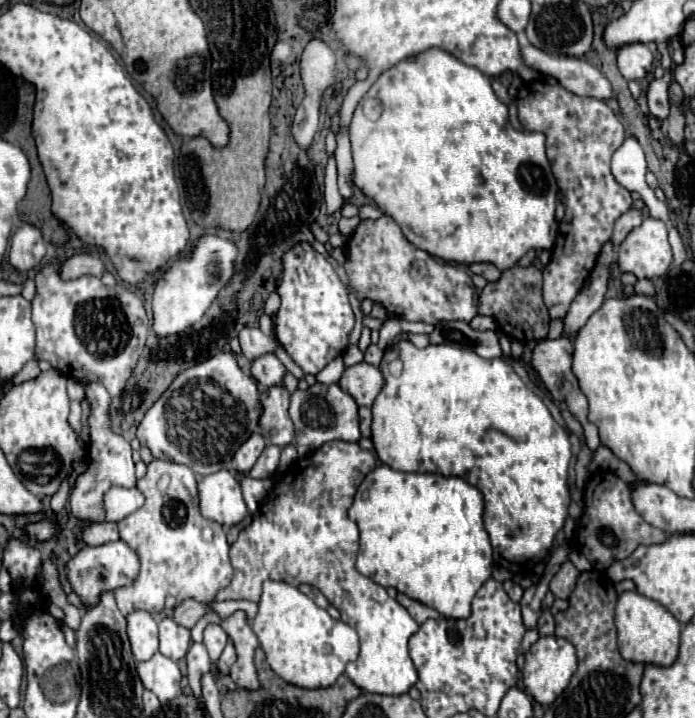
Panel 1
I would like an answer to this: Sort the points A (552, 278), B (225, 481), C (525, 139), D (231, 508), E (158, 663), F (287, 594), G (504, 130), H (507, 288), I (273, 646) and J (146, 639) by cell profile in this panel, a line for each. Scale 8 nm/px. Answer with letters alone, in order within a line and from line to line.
A
B D
C G
E
F I
H
J

